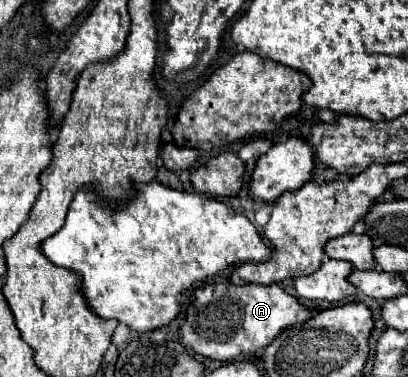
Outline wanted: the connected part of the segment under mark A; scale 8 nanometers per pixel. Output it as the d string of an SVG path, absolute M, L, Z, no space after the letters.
M213 283L213 285L203 285L197 287L191 299L191 305L187 307L185 321L179 327L179 337L181 343L209 359L217 361L231 361L241 353L255 353L263 347L267 347L277 333L281 333L285 327L295 325L295 323L305 323L309 321L311 311L303 307L293 295L285 293L279 285L233 285L233 283Z

